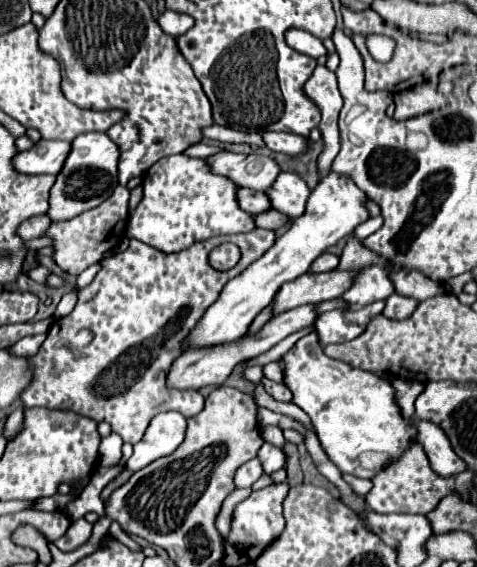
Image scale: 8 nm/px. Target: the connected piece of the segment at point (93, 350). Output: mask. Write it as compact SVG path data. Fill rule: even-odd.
M254 229L252 233L212 237L178 253L164 253L138 239L130 239L130 249L102 259L102 269L98 271L96 279L78 291L78 303L74 311L52 323L46 341L32 359L36 381L32 381L26 393L22 393L24 407L64 409L90 417L98 423L106 421L112 425L114 433L132 445L144 437L152 417L158 413L170 409L176 409L184 417L200 413L204 407L204 397L198 391L174 391L164 387L164 373L168 371L168 363L180 355L180 341L184 339L184 333L196 325L204 307L208 307L210 301L216 301L222 285L242 273L252 261L262 257L272 247L274 239L274 231ZM222 243L234 243L242 253L240 261L228 271L216 271L208 263L208 253Z

